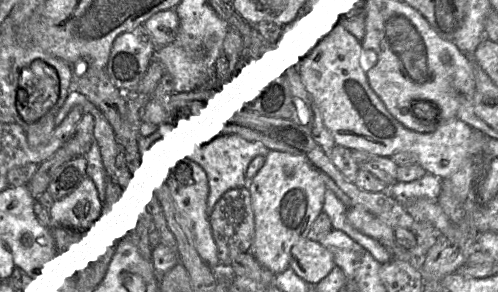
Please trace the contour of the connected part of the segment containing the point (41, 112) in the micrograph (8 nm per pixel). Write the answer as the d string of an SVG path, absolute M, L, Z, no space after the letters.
M34 61L20 74L16 90L17 108L21 119L33 124L45 116L57 103L59 78L51 66Z

